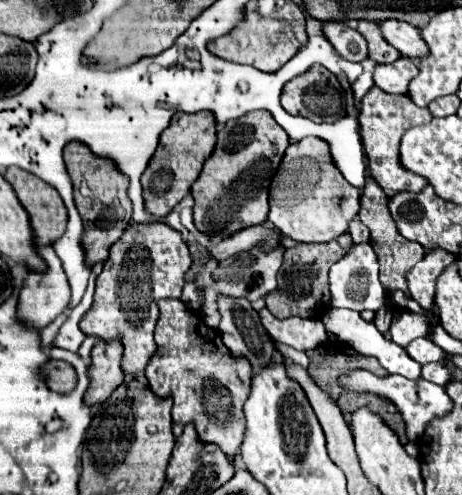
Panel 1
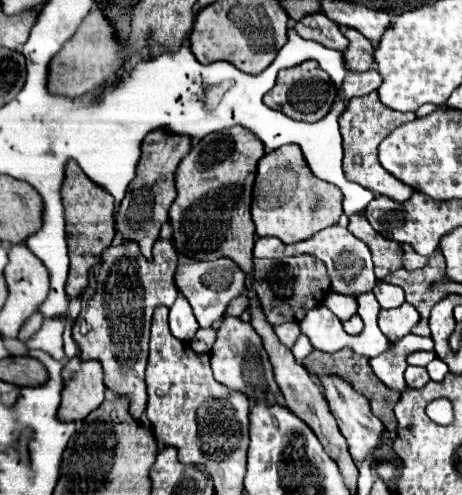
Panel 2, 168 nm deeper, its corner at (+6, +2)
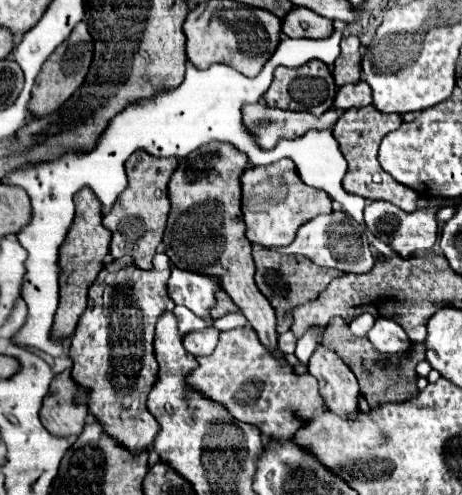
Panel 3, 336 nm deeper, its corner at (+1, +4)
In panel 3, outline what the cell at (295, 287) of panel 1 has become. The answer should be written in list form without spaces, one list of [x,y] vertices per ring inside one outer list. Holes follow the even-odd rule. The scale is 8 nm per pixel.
[[[267,248],[255,252],[255,266],[257,266],[257,274],[255,274],[257,288],[261,290],[261,294],[265,294],[265,298],[275,308],[277,332],[279,334],[283,334],[283,332],[287,332],[291,328],[293,310],[297,306],[303,306],[307,302],[317,300],[317,296],[325,290],[323,280],[331,280],[331,270],[319,268],[311,260],[307,260],[303,256],[281,256],[281,254],[269,252]]]

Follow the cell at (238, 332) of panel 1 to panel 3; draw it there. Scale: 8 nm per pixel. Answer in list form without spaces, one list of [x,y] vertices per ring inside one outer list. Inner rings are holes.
[[[249,326],[221,332],[213,354],[201,356],[197,362],[199,368],[189,374],[187,384],[211,400],[225,404],[237,420],[257,424],[265,436],[291,438],[311,420],[313,410],[323,406],[317,380],[311,374],[295,376],[289,368],[281,366]]]

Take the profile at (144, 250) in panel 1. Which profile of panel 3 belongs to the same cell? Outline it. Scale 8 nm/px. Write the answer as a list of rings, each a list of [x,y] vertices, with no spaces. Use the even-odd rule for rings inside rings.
[[[165,252],[155,256],[155,264],[151,270],[141,270],[133,264],[131,256],[123,256],[119,260],[111,260],[97,276],[97,280],[89,288],[89,304],[81,314],[79,324],[71,336],[71,360],[73,360],[73,378],[79,386],[87,388],[89,394],[77,398],[77,402],[87,402],[93,416],[103,424],[103,428],[125,444],[131,452],[141,452],[153,444],[153,438],[159,432],[157,420],[149,414],[145,402],[149,388],[155,382],[157,360],[153,352],[153,332],[155,322],[161,312],[173,310],[175,302],[167,294],[167,280],[171,276],[171,262]]]

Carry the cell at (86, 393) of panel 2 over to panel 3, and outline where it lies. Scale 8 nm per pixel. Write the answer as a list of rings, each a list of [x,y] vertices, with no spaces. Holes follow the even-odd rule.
[[[63,370],[53,378],[41,408],[41,422],[49,432],[55,436],[79,436],[83,432],[89,408],[75,402],[75,396],[81,392],[71,370]]]

